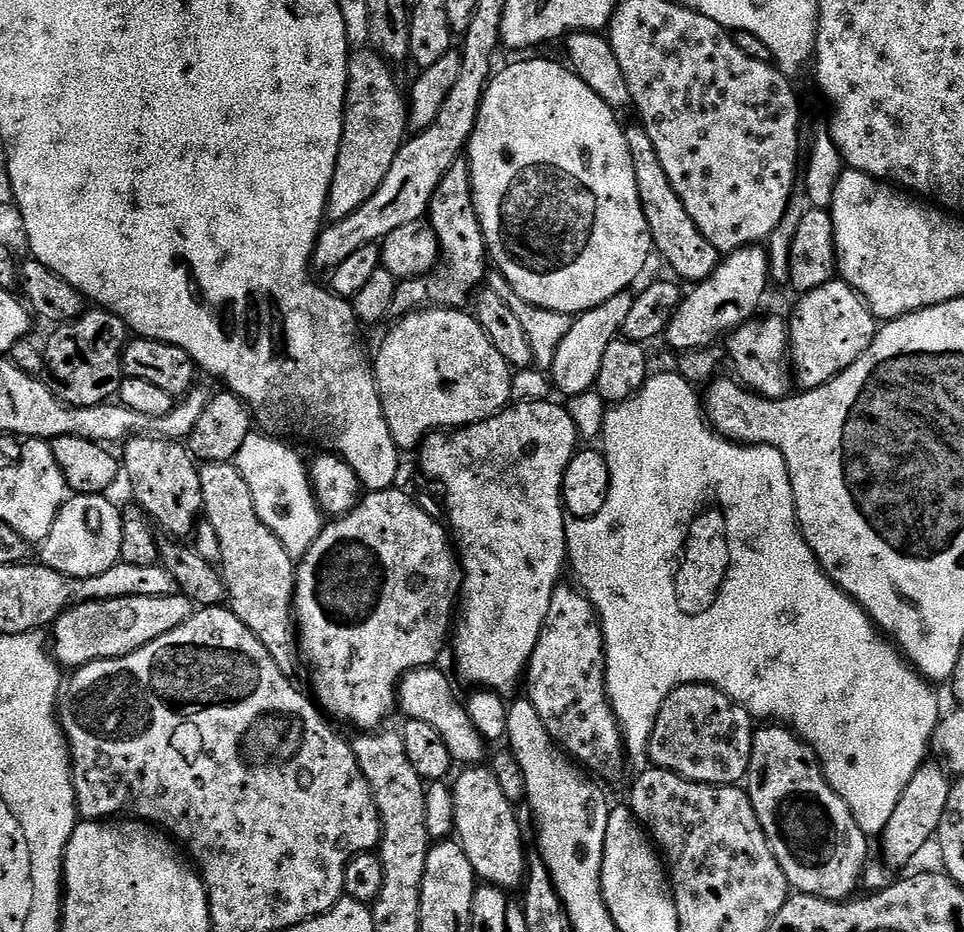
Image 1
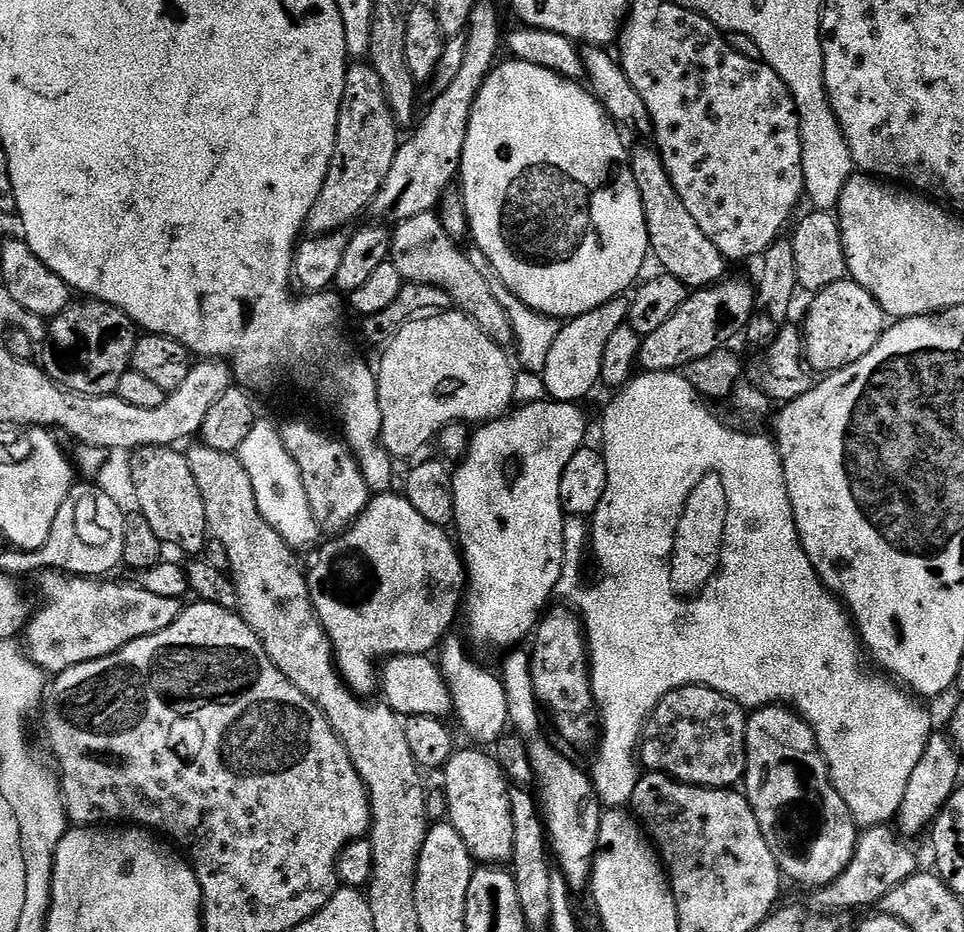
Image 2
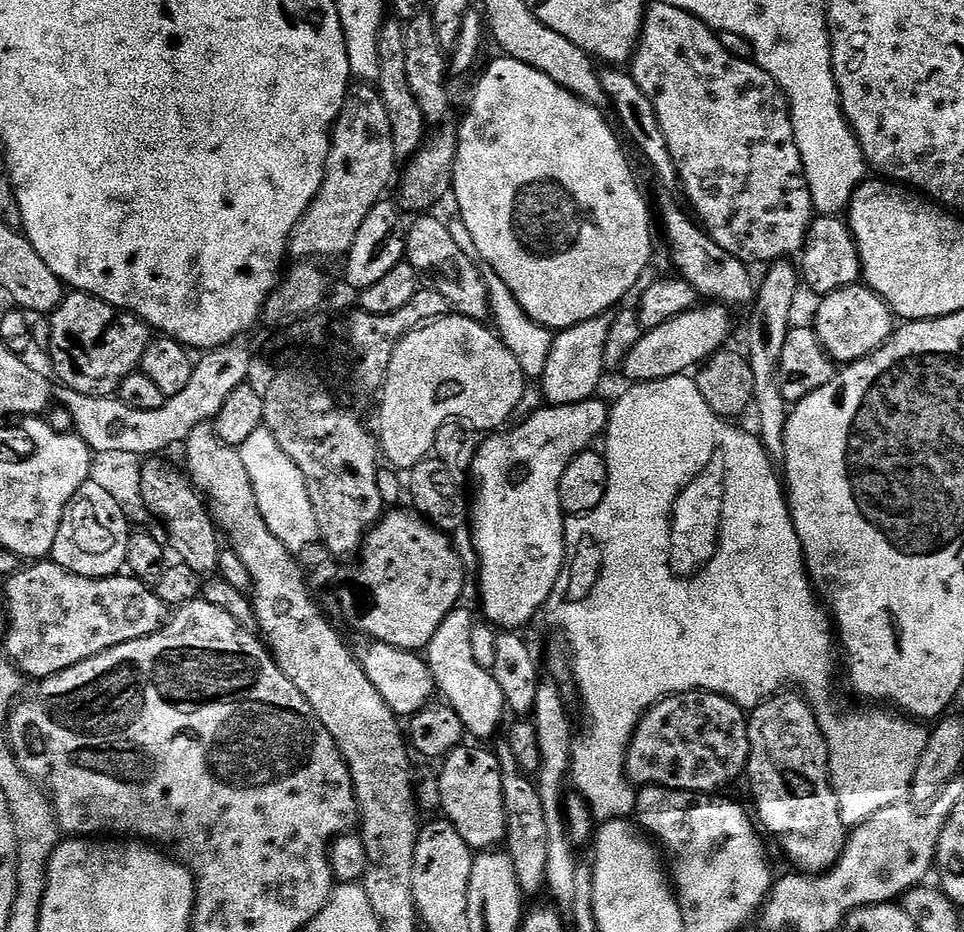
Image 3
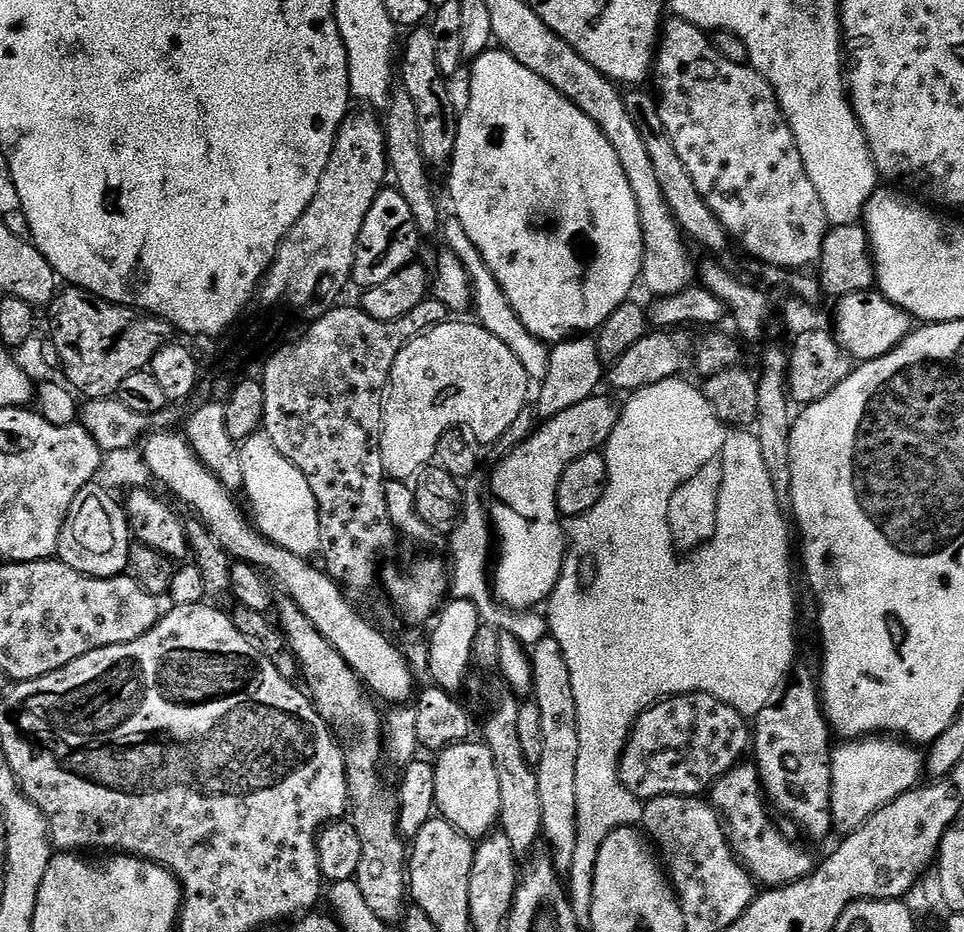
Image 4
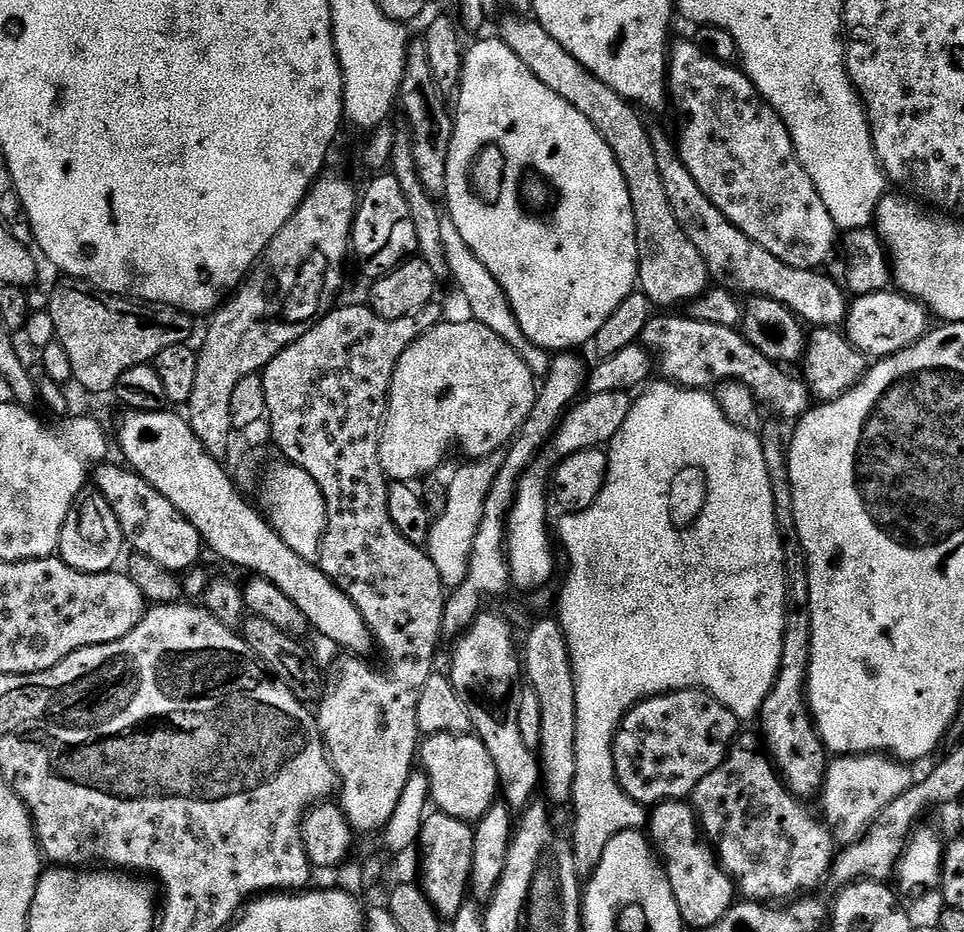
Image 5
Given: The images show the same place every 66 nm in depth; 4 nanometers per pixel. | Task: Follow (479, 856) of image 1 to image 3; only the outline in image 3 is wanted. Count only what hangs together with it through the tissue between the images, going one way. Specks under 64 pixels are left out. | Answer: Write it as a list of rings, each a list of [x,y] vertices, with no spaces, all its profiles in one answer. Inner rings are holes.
[[[484,746],[468,747],[455,748],[442,761],[440,804],[444,807],[443,815],[473,850],[492,850],[506,836],[500,760],[495,751],[487,752]]]

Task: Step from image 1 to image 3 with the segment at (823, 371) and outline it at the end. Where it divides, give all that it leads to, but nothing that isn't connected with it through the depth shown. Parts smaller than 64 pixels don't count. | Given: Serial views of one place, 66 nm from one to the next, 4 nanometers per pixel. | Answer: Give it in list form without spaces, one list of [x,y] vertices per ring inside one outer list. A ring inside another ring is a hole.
[[[863,283],[851,284],[842,290],[834,290],[823,297],[816,308],[814,327],[822,346],[837,365],[847,366],[855,360],[863,360],[891,338],[894,331],[894,313],[879,294]]]

